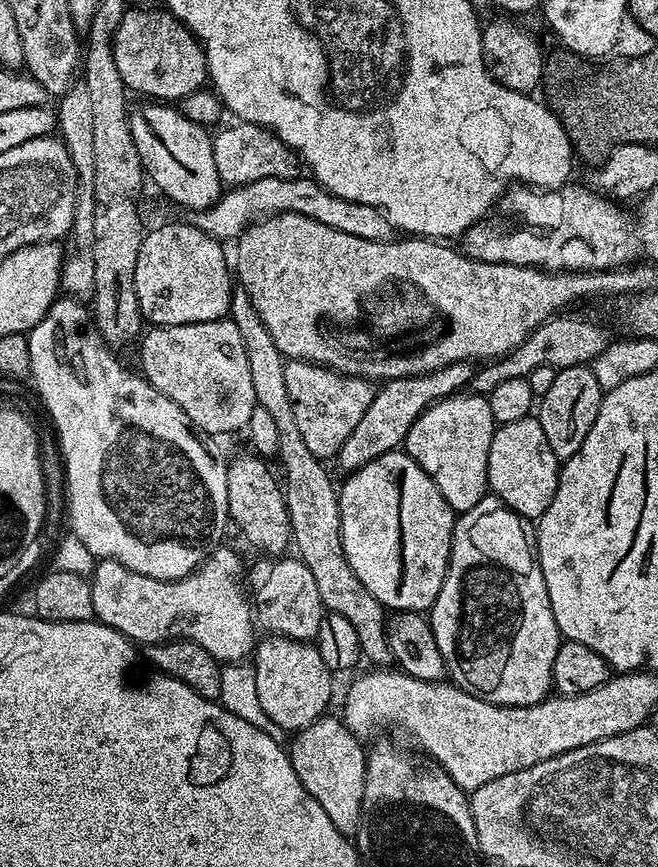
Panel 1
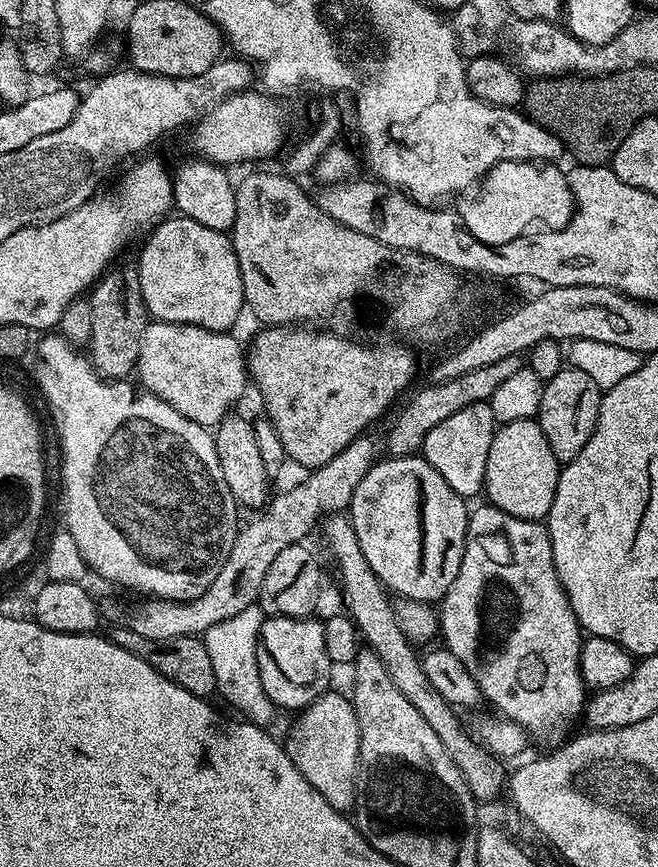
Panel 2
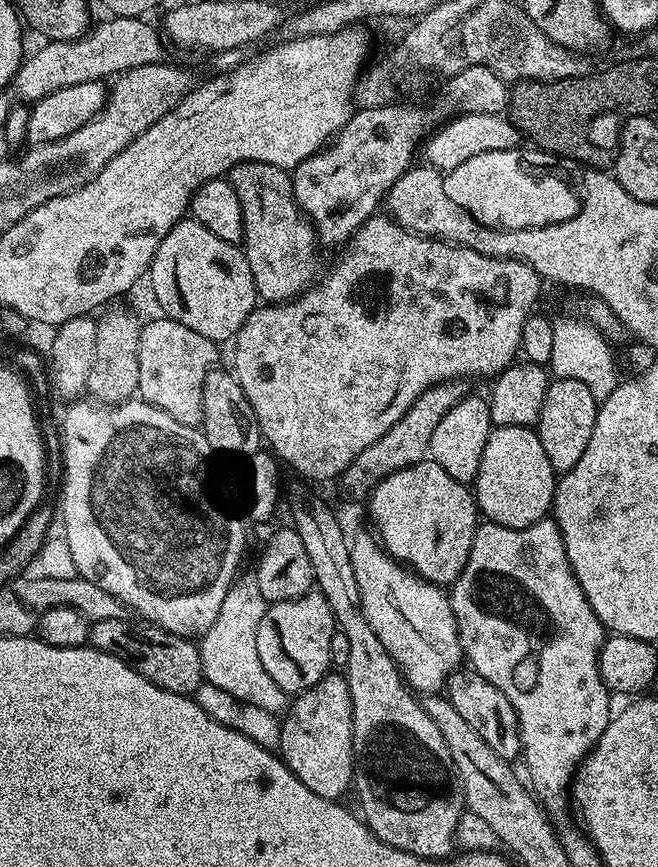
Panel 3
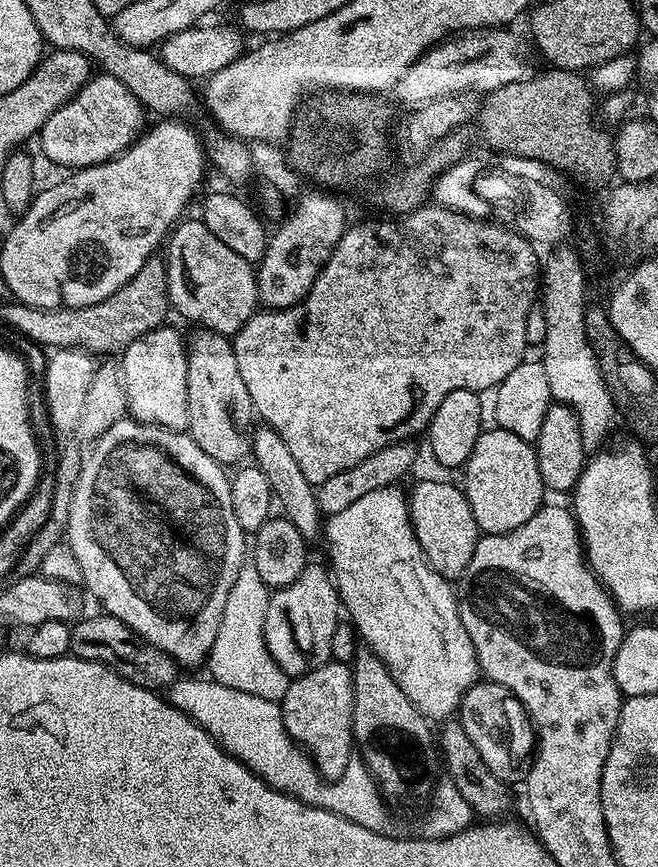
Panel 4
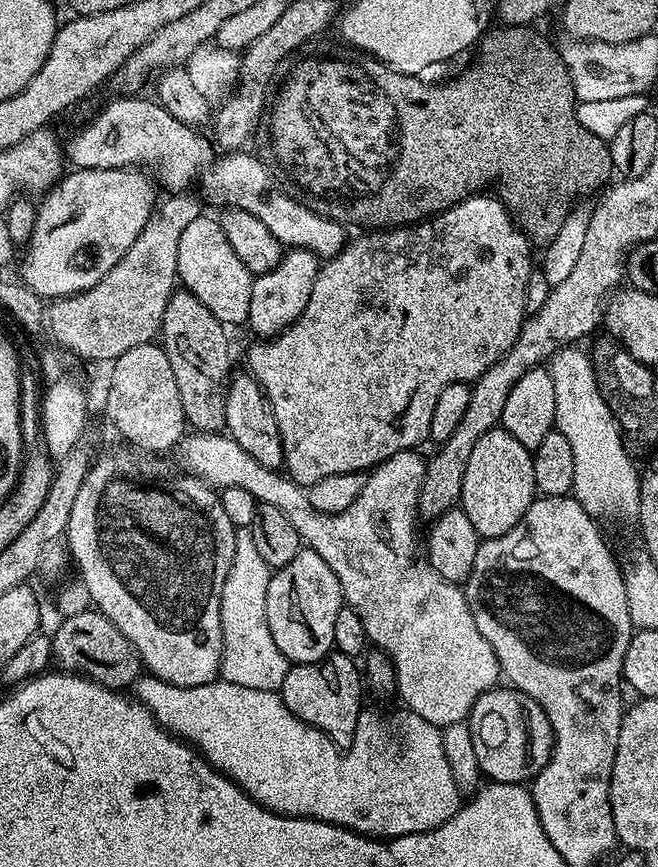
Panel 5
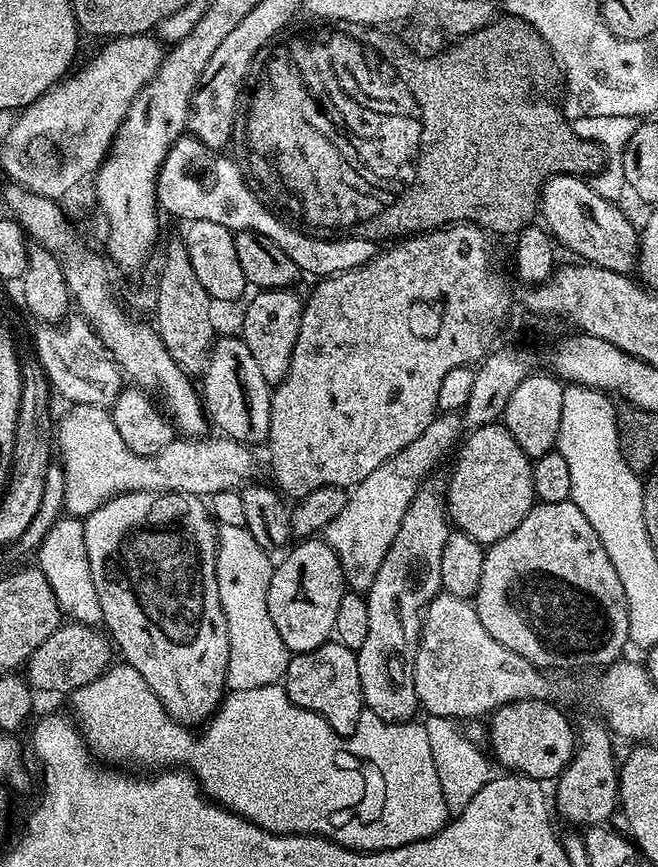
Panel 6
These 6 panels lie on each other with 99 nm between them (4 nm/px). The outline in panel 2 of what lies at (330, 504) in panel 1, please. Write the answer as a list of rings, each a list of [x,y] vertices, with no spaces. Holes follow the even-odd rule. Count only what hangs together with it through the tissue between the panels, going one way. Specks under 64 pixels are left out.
[[[332,514],[323,521],[324,540],[328,543],[328,552],[336,563],[336,572],[340,575],[340,592],[344,595],[344,604],[347,615],[356,623],[356,631],[360,633],[361,641],[366,645],[367,651],[378,654],[382,658],[382,666],[386,666],[386,674],[390,674],[394,686],[410,698],[412,705],[420,711],[422,718],[430,722],[430,730],[442,738],[450,758],[458,766],[458,770],[466,778],[472,795],[477,801],[492,800],[499,792],[506,788],[506,772],[499,759],[493,756],[479,739],[474,738],[464,730],[460,722],[457,709],[430,686],[430,678],[420,666],[421,659],[416,656],[413,641],[402,630],[400,621],[396,619],[396,609],[389,593],[386,591],[380,579],[370,570],[370,564],[366,562],[366,556],[362,554],[362,546],[358,546],[358,538],[352,529],[352,521],[344,514]]]

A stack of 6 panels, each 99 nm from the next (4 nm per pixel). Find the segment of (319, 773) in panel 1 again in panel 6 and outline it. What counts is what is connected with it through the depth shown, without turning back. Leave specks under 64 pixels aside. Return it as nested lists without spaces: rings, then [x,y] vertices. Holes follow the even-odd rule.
[[[329,642],[309,652],[295,653],[284,671],[282,687],[298,706],[321,716],[343,737],[355,734],[358,718],[366,711],[355,651],[339,642]]]

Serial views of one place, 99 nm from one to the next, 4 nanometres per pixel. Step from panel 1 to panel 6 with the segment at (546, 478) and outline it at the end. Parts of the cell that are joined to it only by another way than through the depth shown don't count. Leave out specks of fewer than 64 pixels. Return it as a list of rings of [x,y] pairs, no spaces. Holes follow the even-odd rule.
[[[500,422],[471,429],[463,437],[455,456],[452,477],[446,480],[448,519],[478,543],[497,544],[522,522],[522,518],[526,518],[526,514],[530,514],[532,505],[537,503],[532,481],[533,461]]]

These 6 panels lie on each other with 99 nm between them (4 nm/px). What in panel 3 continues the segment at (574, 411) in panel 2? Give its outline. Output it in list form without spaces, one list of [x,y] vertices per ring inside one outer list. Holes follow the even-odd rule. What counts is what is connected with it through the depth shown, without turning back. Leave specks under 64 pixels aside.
[[[556,378],[549,383],[546,400],[542,402],[542,414],[534,427],[542,442],[542,450],[546,450],[546,458],[550,458],[550,466],[558,474],[569,472],[574,466],[578,466],[578,458],[582,458],[582,450],[586,450],[586,442],[590,442],[590,433],[594,430],[597,407],[594,394],[590,394],[590,390],[582,382]]]

